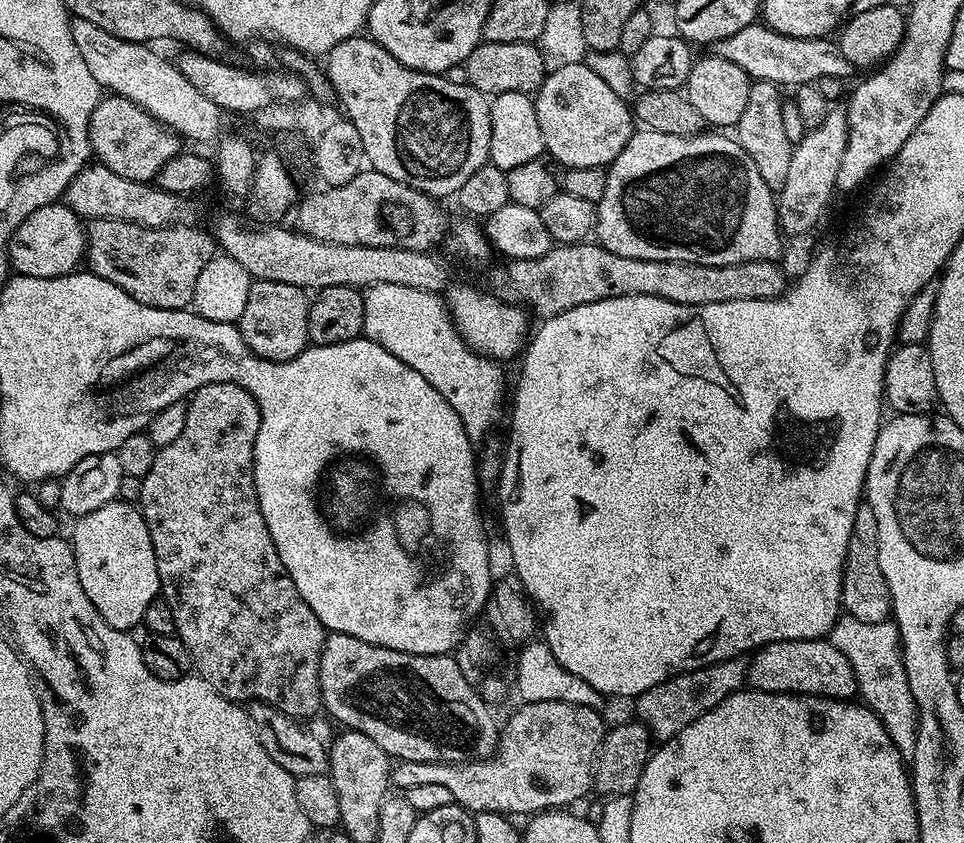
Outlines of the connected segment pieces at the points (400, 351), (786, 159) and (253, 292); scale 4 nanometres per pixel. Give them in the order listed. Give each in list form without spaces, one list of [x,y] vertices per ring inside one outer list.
[[[374,286],[364,292],[364,330],[363,335],[367,339],[373,340],[378,346],[382,346],[382,350],[386,350],[390,354],[394,354],[394,358],[398,358],[398,362],[406,362],[406,366],[410,366],[410,370],[418,370],[418,374],[422,374],[422,378],[426,378],[426,382],[430,382],[430,386],[434,386],[434,390],[438,390],[438,394],[442,394],[442,398],[446,398],[446,402],[450,402],[450,406],[454,406],[454,414],[458,414],[458,418],[462,418],[462,427],[466,430],[468,437],[474,442],[480,442],[485,439],[493,431],[492,428],[496,424],[496,419],[500,416],[500,411],[504,408],[504,372],[499,363],[489,360],[487,356],[482,356],[478,352],[473,352],[471,348],[465,344],[464,339],[460,337],[460,331],[452,323],[451,316],[448,315],[446,300],[443,295],[435,292],[427,292],[426,290],[414,290],[410,286]]]
[[[752,80],[750,99],[746,101],[746,110],[742,110],[742,118],[734,125],[734,139],[740,143],[742,150],[754,158],[754,166],[758,166],[758,174],[762,174],[762,182],[773,190],[778,190],[786,182],[786,170],[790,167],[793,144],[786,138],[786,130],[782,126],[782,106],[785,97],[780,96],[781,89],[765,80]]]
[[[252,280],[246,294],[246,306],[242,310],[238,327],[246,346],[267,360],[281,364],[293,360],[309,347],[308,306],[310,296],[305,289],[290,286],[286,282]]]

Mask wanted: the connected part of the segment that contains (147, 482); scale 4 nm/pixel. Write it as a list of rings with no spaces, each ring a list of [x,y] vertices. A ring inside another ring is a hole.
[[[214,382],[204,384],[198,391],[193,392],[186,404],[186,426],[182,434],[170,442],[170,446],[159,449],[154,458],[153,465],[140,481],[140,498],[138,507],[144,515],[146,526],[150,530],[150,542],[154,542],[154,558],[158,562],[158,574],[160,575],[160,590],[162,599],[170,606],[176,623],[175,635],[190,650],[193,669],[218,694],[222,694],[227,700],[237,702],[259,702],[274,706],[282,714],[293,718],[305,718],[321,711],[320,702],[320,659],[324,649],[324,637],[326,629],[324,624],[306,606],[302,594],[298,594],[298,586],[286,574],[286,566],[282,566],[282,558],[278,558],[278,550],[274,546],[274,538],[270,538],[270,530],[266,526],[266,518],[262,518],[260,503],[256,497],[256,483],[254,482],[254,446],[258,438],[258,426],[260,425],[260,411],[258,402],[249,392],[242,390],[242,386],[234,386],[230,382]]]

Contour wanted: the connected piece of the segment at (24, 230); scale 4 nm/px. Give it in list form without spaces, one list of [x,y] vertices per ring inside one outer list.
[[[67,204],[38,206],[14,230],[8,240],[8,263],[13,273],[30,278],[69,276],[81,267],[86,256],[86,224]]]

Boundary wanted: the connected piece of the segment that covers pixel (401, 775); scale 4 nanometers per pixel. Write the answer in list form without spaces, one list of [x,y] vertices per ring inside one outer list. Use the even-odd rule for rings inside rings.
[[[530,702],[529,704],[521,703],[520,709],[509,718],[508,721],[503,721],[502,731],[498,736],[498,747],[495,753],[488,757],[487,760],[469,760],[462,764],[447,764],[446,762],[414,762],[413,760],[401,760],[392,769],[390,777],[391,783],[396,784],[397,789],[407,790],[414,786],[427,786],[429,782],[435,782],[437,786],[442,786],[446,790],[450,790],[453,801],[459,804],[462,808],[467,808],[469,812],[475,814],[477,812],[502,812],[505,814],[513,814],[517,812],[518,815],[524,816],[523,818],[531,817],[537,812],[547,812],[549,810],[564,810],[575,800],[583,798],[587,792],[593,791],[592,787],[592,768],[596,764],[596,755],[600,749],[600,743],[606,731],[606,723],[599,715],[601,714],[597,709],[590,706],[582,706],[581,704],[567,704],[566,702]]]

